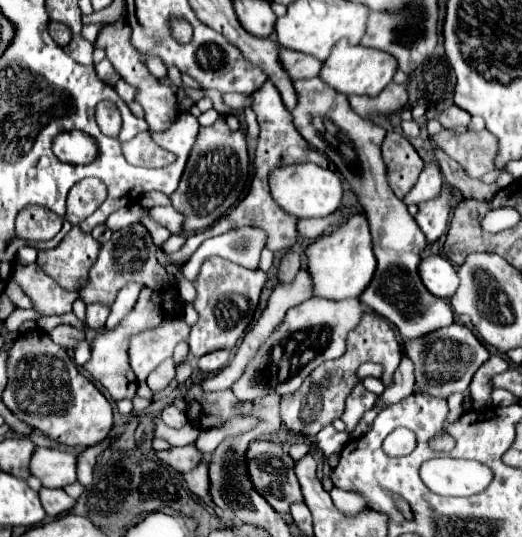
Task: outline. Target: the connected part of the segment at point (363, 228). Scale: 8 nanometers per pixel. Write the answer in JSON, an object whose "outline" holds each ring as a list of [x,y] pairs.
{"outline":[[[364,213],[350,215],[330,235],[322,235],[314,243],[310,243],[304,249],[304,257],[312,281],[312,297],[324,297],[332,301],[360,297],[360,293],[370,285],[376,271],[368,219],[364,217]]]}

